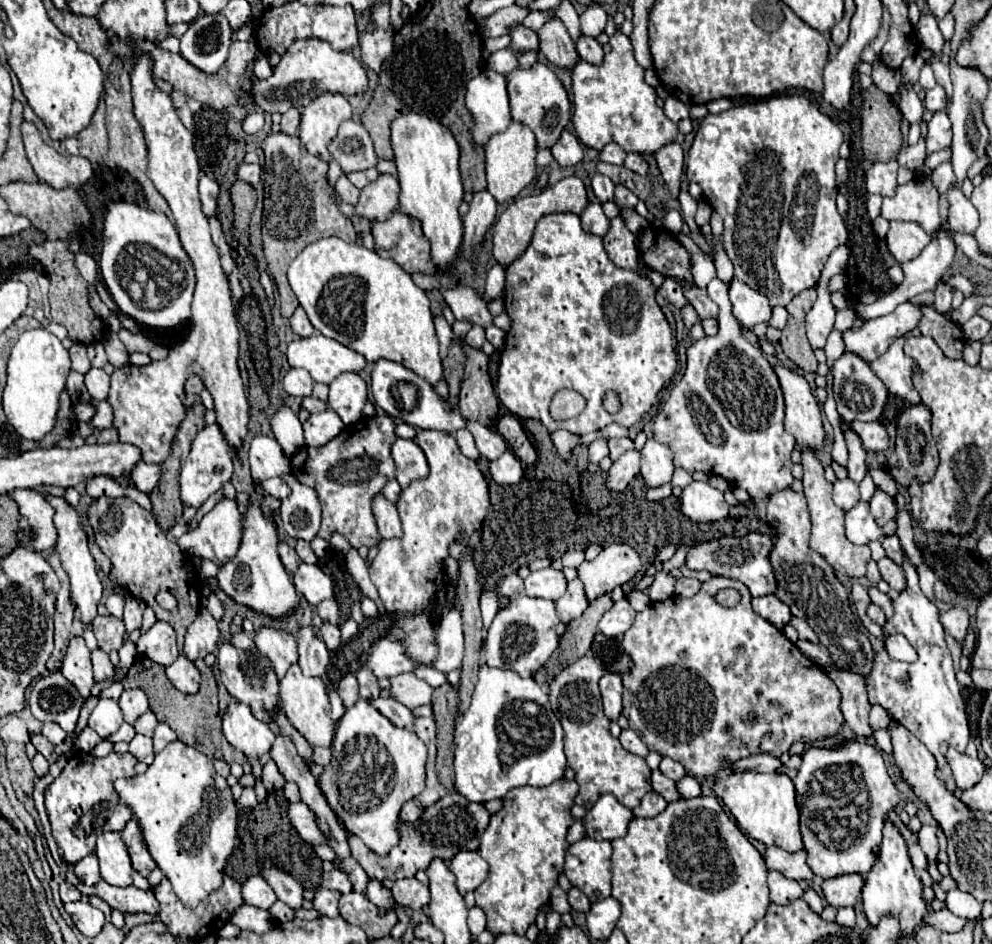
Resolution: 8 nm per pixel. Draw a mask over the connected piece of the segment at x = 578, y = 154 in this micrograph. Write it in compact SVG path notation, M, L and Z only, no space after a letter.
M563 130L559 140L553 144L551 148L553 158L561 164L561 166L575 166L577 162L581 162L583 158L583 150L581 144L577 140L575 134L571 134L569 130Z

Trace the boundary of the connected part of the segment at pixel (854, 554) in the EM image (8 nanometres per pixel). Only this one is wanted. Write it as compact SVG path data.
M803 448L803 486L805 486L805 498L809 502L809 512L811 512L811 548L817 550L831 566L835 572L841 572L849 578L861 578L865 576L865 564L871 558L869 546L855 546L847 540L845 530L843 530L843 510L835 506L833 502L833 484L825 480L825 470L821 462L817 460L815 452L809 448Z

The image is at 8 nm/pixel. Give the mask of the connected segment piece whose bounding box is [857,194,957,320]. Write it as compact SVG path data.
M941 194L939 196L939 214L941 214L941 220L943 220L943 224L941 224L941 228L937 230L937 232L933 232L931 234L931 242L925 246L925 250L917 256L917 258L913 258L911 262L907 262L907 264L899 264L899 268L903 270L903 274L905 274L905 280L903 280L903 284L901 286L897 286L893 292L889 292L887 296L883 296L881 300L877 300L875 304L859 304L859 314L861 316L865 316L867 320L871 320L871 318L877 318L877 316L883 316L883 314L889 314L889 312L893 312L895 310L895 306L897 304L901 304L901 302L907 302L909 298L913 298L913 296L917 296L917 294L921 294L921 292L927 292L927 290L935 290L935 286L937 286L937 282L941 280L941 276L947 272L947 268L951 266L951 262L953 262L953 254L955 254L955 240L951 238L951 230L949 230L949 200L947 200L947 194Z

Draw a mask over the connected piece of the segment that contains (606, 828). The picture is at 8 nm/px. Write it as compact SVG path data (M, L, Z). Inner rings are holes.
M611 794L599 796L583 818L585 834L593 840L615 840L627 834L627 824L633 818L629 808L623 808Z

